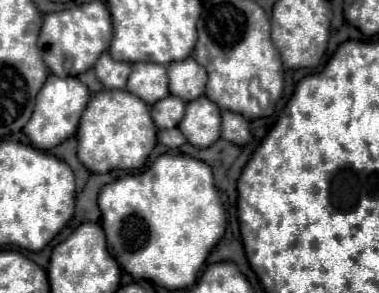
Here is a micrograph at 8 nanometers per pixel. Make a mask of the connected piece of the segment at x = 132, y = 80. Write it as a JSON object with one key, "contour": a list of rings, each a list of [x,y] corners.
{"contour":[[[133,63],[133,71],[127,81],[127,91],[143,99],[147,105],[157,103],[169,95],[167,71],[159,63]]]}

